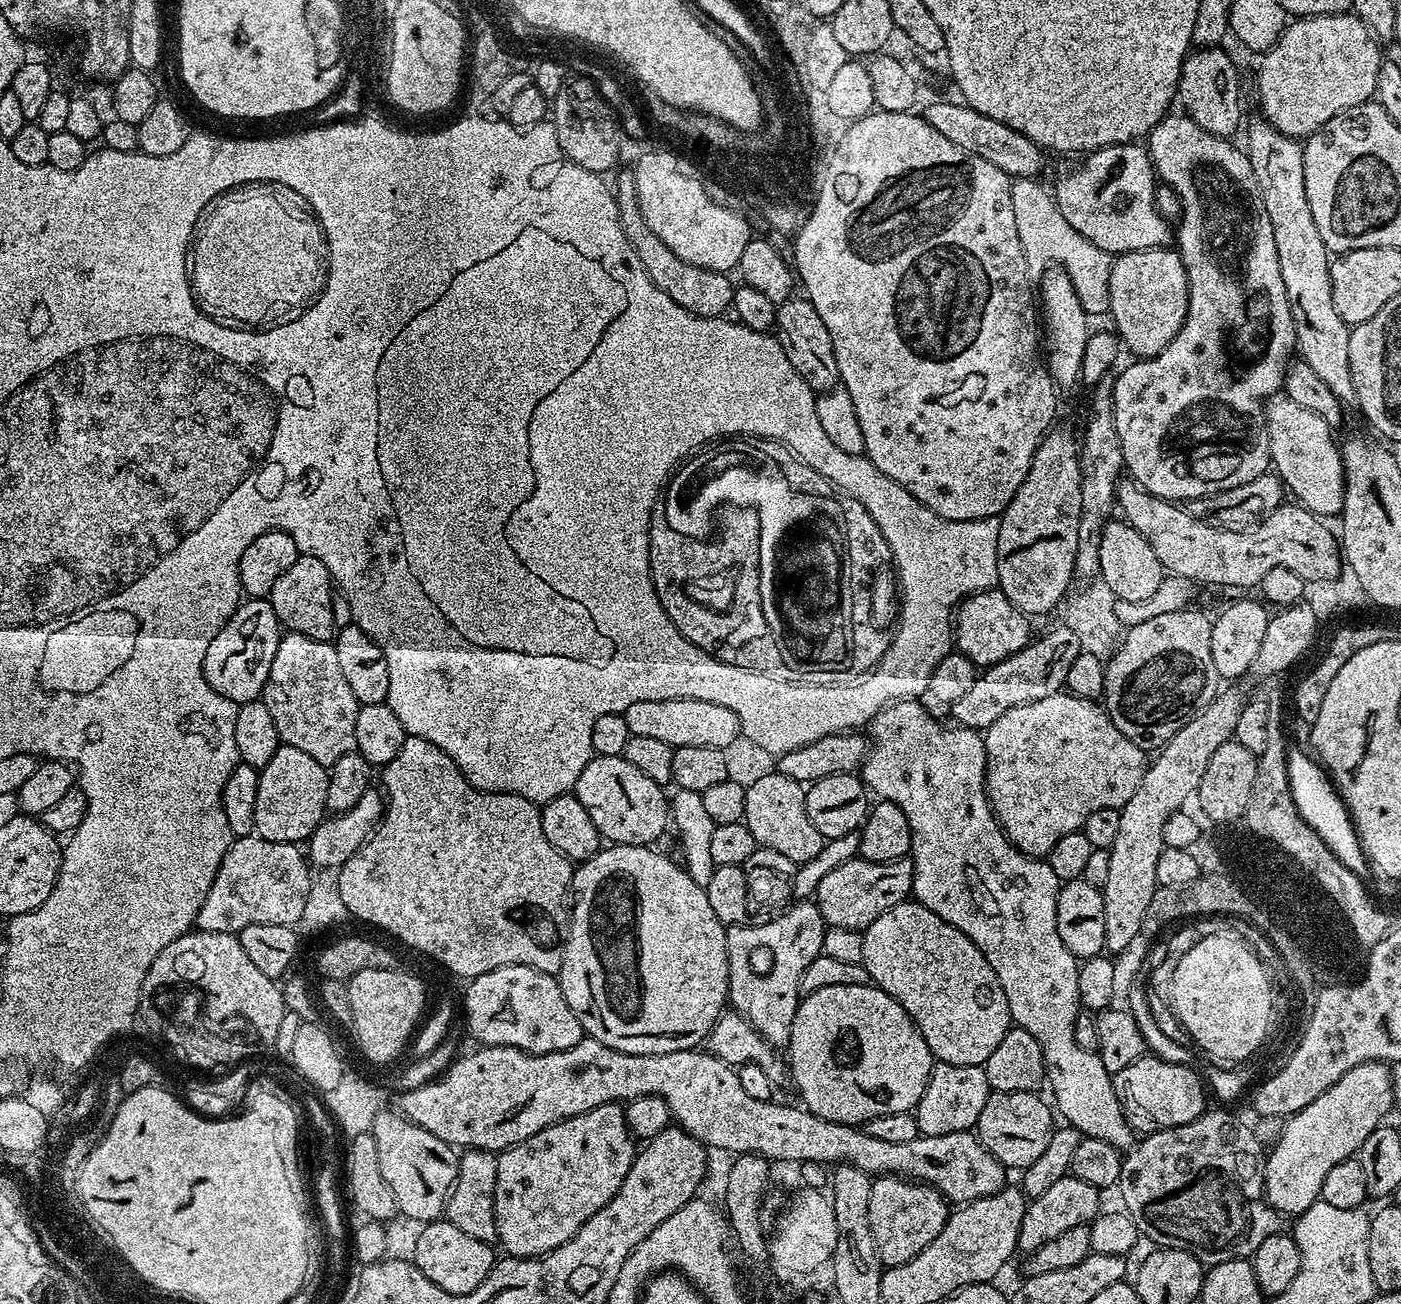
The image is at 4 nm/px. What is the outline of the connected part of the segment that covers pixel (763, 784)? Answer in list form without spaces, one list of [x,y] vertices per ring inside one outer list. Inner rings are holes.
[[[777,770],[746,787],[746,810],[743,823],[747,824],[750,834],[754,834],[757,845],[770,850],[778,850],[785,858],[790,858],[797,866],[818,858],[818,850],[826,843],[822,834],[814,830],[814,822],[806,814],[804,801],[805,785],[794,778],[783,776]]]

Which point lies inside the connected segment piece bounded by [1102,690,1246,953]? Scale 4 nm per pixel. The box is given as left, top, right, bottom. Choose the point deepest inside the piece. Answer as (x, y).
(1170, 780)

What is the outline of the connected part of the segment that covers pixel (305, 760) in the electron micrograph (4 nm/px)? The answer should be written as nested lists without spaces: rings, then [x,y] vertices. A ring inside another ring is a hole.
[[[281,744],[274,758],[270,758],[270,762],[266,762],[266,766],[259,769],[259,773],[258,802],[254,802],[255,835],[270,842],[286,842],[295,845],[307,841],[312,831],[326,816],[326,786],[329,769],[323,764],[314,762],[314,758],[310,758],[310,754],[305,754],[303,750],[294,750],[294,746]]]

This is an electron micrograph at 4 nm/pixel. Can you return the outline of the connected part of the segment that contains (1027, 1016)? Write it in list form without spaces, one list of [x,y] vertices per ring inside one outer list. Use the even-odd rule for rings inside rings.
[[[916,698],[897,700],[895,704],[887,704],[870,721],[866,732],[869,732],[867,732],[867,735],[870,737],[871,743],[873,745],[876,743],[876,748],[872,746],[867,749],[867,755],[862,763],[862,779],[869,793],[875,794],[879,799],[894,802],[894,806],[902,806],[902,814],[906,814],[906,818],[910,824],[910,834],[912,835],[912,850],[910,853],[912,862],[912,896],[916,903],[926,906],[926,910],[934,910],[934,914],[938,914],[938,918],[942,918],[942,922],[946,922],[950,926],[962,930],[962,934],[966,934],[966,938],[970,938],[970,942],[974,942],[974,946],[978,946],[978,950],[982,950],[986,962],[990,962],[990,970],[994,970],[994,974],[998,974],[998,982],[1008,999],[1013,1025],[1026,1030],[1026,1034],[1032,1035],[1033,1038],[1038,1038],[1038,1046],[1042,1046],[1046,1084],[1049,1089],[1052,1087],[1053,1097],[1051,1096],[1051,1099],[1054,1101],[1055,1111],[1059,1115],[1061,1112],[1068,1119],[1065,1121],[1071,1127],[1077,1128],[1084,1136],[1102,1138],[1106,1142],[1113,1144],[1116,1148],[1121,1150],[1127,1149],[1133,1143],[1134,1133],[1132,1127],[1124,1119],[1124,1112],[1120,1109],[1120,1103],[1114,1094],[1114,1086],[1112,1085],[1113,1073],[1108,1072],[1106,1066],[1102,1066],[1099,1055],[1086,1054],[1086,1050],[1082,1050],[1082,1046],[1078,1046],[1078,1042],[1074,1042],[1074,1022],[1076,1021],[1077,1014],[1082,1009],[1080,1007],[1080,999],[1078,998],[1078,961],[1076,957],[1070,954],[1070,950],[1066,950],[1066,946],[1062,946],[1062,938],[1058,938],[1056,903],[1058,902],[1058,894],[1060,893],[1062,881],[1058,878],[1058,874],[1054,874],[1054,870],[1050,870],[1047,859],[1027,856],[1019,852],[1008,841],[1006,834],[1000,828],[999,822],[996,821],[996,815],[992,812],[992,807],[988,801],[988,790],[984,787],[986,746],[984,745],[983,735],[974,728],[962,728],[959,726],[943,728],[920,703],[921,701]]]

